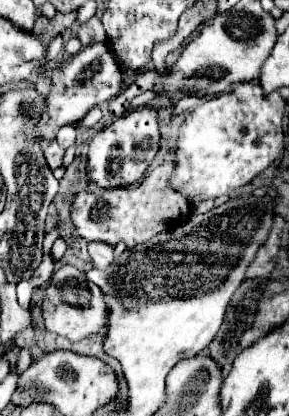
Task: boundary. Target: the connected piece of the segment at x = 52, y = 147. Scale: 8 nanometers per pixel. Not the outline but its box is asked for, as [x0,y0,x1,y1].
[44,139,64,169]

